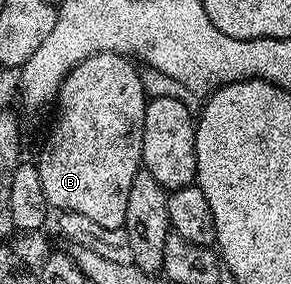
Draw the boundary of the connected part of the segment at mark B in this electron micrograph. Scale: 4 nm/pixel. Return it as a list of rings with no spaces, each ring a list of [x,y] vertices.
[[[121,53],[94,55],[78,63],[66,75],[54,98],[56,122],[52,125],[52,134],[40,149],[40,158],[34,161],[42,189],[53,210],[87,215],[102,227],[118,229],[123,226],[126,199],[130,199],[130,183],[134,183],[134,175],[138,175],[142,167],[142,131],[150,100],[144,92],[140,75],[141,70]]]

